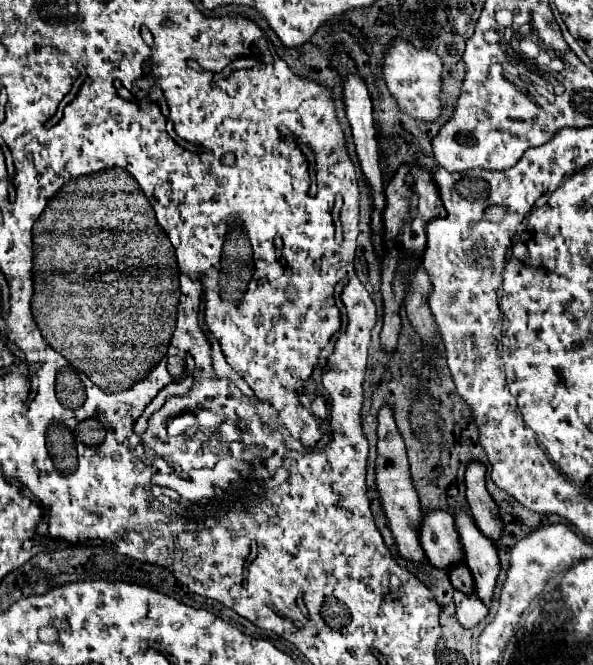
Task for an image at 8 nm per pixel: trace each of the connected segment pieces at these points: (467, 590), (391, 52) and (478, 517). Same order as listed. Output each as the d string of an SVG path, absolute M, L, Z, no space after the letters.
M464 562L452 566L448 570L448 576L450 576L450 582L456 590L460 590L464 594L474 594L474 580L472 580L472 574Z
M394 38L384 56L382 76L390 94L396 98L398 108L404 114L410 114L414 120L420 120L420 122L434 122L440 118L444 108L444 104L440 102L444 66L442 66L442 58L434 50L430 48L418 50L408 40Z
M472 464L466 472L466 498L470 504L470 514L478 526L478 530L490 538L492 542L498 542L502 536L502 520L498 514L498 506L492 500L492 496L486 490L484 484L486 466L484 464Z

